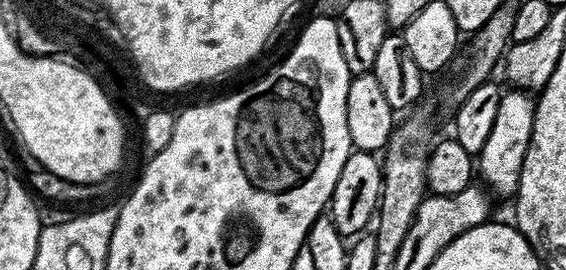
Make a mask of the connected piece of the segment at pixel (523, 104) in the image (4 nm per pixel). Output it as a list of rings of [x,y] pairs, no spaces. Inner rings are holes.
[[[508,90],[501,95],[498,115],[494,117],[494,126],[486,137],[486,146],[482,146],[478,154],[479,179],[481,176],[485,180],[483,183],[490,189],[493,197],[515,197],[516,187],[522,174],[522,162],[526,162],[526,150],[530,146],[534,130],[536,100],[528,96],[531,95],[524,90]]]

